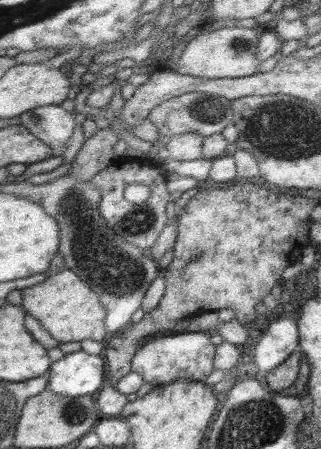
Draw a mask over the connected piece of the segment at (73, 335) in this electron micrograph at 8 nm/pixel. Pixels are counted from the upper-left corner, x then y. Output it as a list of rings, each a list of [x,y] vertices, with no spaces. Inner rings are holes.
[[[69,269],[48,276],[46,280],[21,290],[22,306],[27,314],[39,320],[42,329],[58,343],[93,339],[104,342],[107,338],[104,326],[106,316],[99,297]]]

